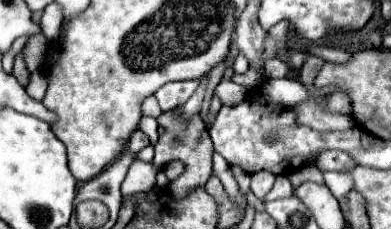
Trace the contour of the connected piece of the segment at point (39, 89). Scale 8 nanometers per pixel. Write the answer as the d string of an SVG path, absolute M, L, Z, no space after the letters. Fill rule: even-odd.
M36 71L36 73L30 75L30 83L28 83L26 91L28 91L36 101L42 101L42 99L44 99L44 93L46 93L46 85L48 85L46 73L44 73L44 71Z

